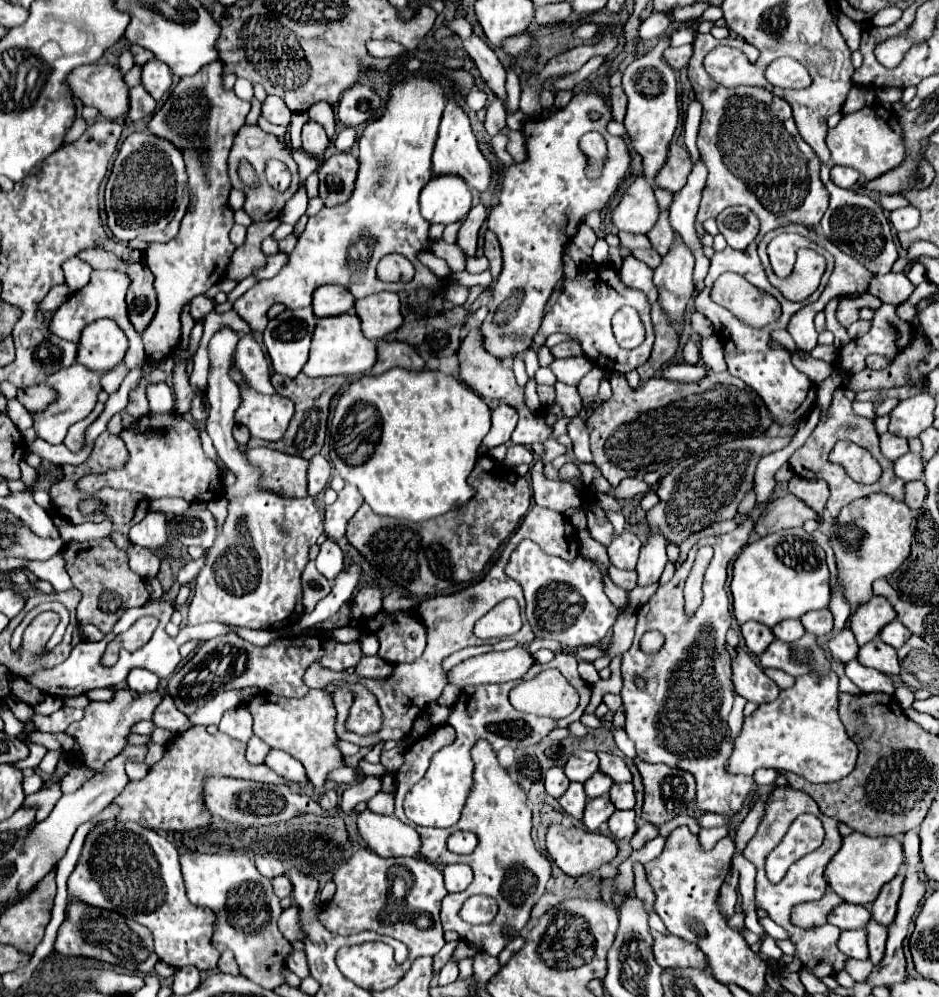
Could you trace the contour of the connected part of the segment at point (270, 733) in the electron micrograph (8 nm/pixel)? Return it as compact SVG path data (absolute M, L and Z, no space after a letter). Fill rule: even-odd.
M309 690L305 698L279 698L257 694L251 698L251 714L255 720L253 732L271 748L279 748L297 758L305 766L307 778L313 786L321 788L325 774L331 768L343 766L341 752L335 748L335 706L325 690Z

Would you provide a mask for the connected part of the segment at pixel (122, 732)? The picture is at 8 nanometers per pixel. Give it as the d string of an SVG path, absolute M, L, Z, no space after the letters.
M115 688L113 698L109 702L89 702L85 708L85 716L81 722L73 722L67 728L67 734L75 736L77 746L73 756L77 760L85 760L85 766L93 770L101 770L107 760L117 756L127 746L129 730L139 720L151 720L153 710L159 706L161 694L159 692L135 692L131 688Z

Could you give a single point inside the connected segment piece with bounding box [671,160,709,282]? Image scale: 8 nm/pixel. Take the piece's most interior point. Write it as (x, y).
(684, 207)

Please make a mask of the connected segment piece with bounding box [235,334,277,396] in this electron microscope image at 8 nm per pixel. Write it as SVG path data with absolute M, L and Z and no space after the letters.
M243 336L237 344L237 352L235 352L235 366L241 370L241 374L245 376L245 380L261 394L277 394L277 390L271 384L271 376L269 376L269 364L265 360L265 354L261 350L261 346L255 342L255 338Z

